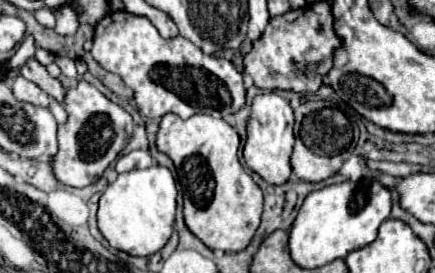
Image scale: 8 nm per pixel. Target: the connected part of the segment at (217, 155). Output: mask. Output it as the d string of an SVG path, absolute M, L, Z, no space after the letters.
M167 113L161 117L155 147L175 165L183 191L183 213L189 231L197 235L209 249L231 253L243 251L259 227L263 193L239 163L239 135L235 129L223 119L215 119L211 115L193 115L189 119L181 119L173 113Z

